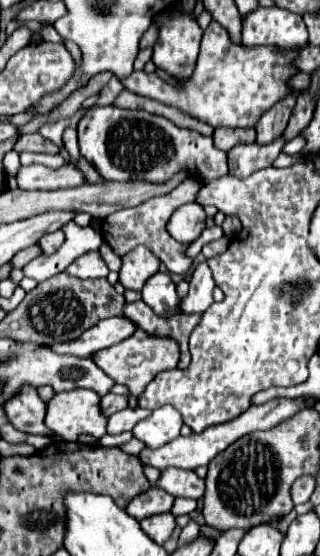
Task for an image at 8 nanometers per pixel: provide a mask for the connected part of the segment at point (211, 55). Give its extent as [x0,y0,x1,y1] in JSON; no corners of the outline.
[121,21,299,129]

